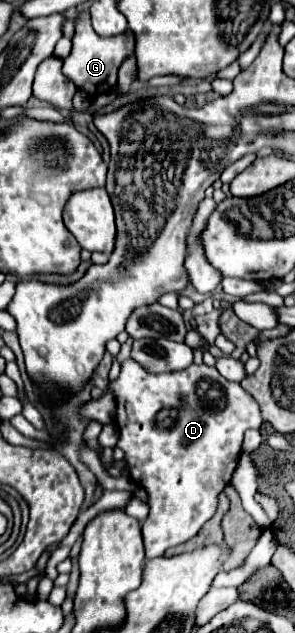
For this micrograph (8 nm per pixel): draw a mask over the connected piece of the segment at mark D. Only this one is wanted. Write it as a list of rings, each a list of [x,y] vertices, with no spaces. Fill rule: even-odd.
[[[131,357],[125,359],[121,363],[121,373],[115,381],[109,381],[107,385],[107,391],[113,393],[115,397],[115,403],[117,403],[117,417],[115,417],[115,423],[117,423],[117,429],[119,429],[119,443],[117,447],[125,453],[123,461],[127,465],[127,471],[131,475],[131,479],[145,487],[145,491],[149,493],[149,517],[145,519],[143,523],[143,543],[145,543],[145,555],[147,559],[155,559],[155,557],[161,557],[169,547],[175,547],[179,543],[185,543],[189,541],[191,537],[195,537],[199,533],[199,529],[205,525],[205,521],[209,521],[217,509],[217,495],[229,485],[229,479],[231,479],[231,473],[235,471],[237,467],[237,461],[239,461],[239,455],[241,455],[241,441],[243,441],[243,433],[247,429],[259,429],[263,419],[261,419],[261,413],[259,413],[259,405],[257,401],[253,399],[253,395],[249,395],[239,383],[233,383],[233,381],[227,381],[225,377],[219,375],[219,371],[215,367],[209,367],[209,365],[191,365],[189,369],[183,369],[183,371],[177,371],[177,373],[149,373],[147,369],[143,369],[141,365],[137,365],[137,361],[133,361]]]

